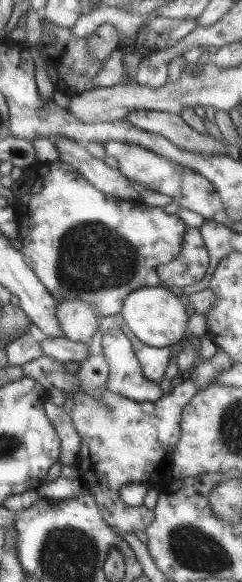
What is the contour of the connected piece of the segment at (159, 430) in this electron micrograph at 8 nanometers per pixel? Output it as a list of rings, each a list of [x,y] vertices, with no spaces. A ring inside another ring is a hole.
[[[123,315],[103,316],[99,330],[87,342],[89,354],[81,360],[79,370],[74,373],[79,377],[79,390],[71,393],[63,405],[65,413],[71,415],[71,421],[80,435],[80,449],[76,467],[78,475],[87,490],[99,505],[105,523],[113,534],[123,538],[125,534],[146,531],[154,521],[154,510],[145,505],[129,507],[120,496],[121,487],[127,483],[145,483],[150,486],[163,483],[173,467],[174,451],[181,437],[181,415],[185,405],[200,390],[200,386],[187,379],[178,384],[172,393],[164,394],[154,402],[142,402],[109,392],[110,369],[104,355],[103,336],[111,330],[121,330],[131,340],[133,351],[141,364],[145,378],[161,382],[165,378],[167,366],[173,360],[171,346],[151,347],[145,345],[129,329]],[[171,397],[171,401],[169,401]]]

